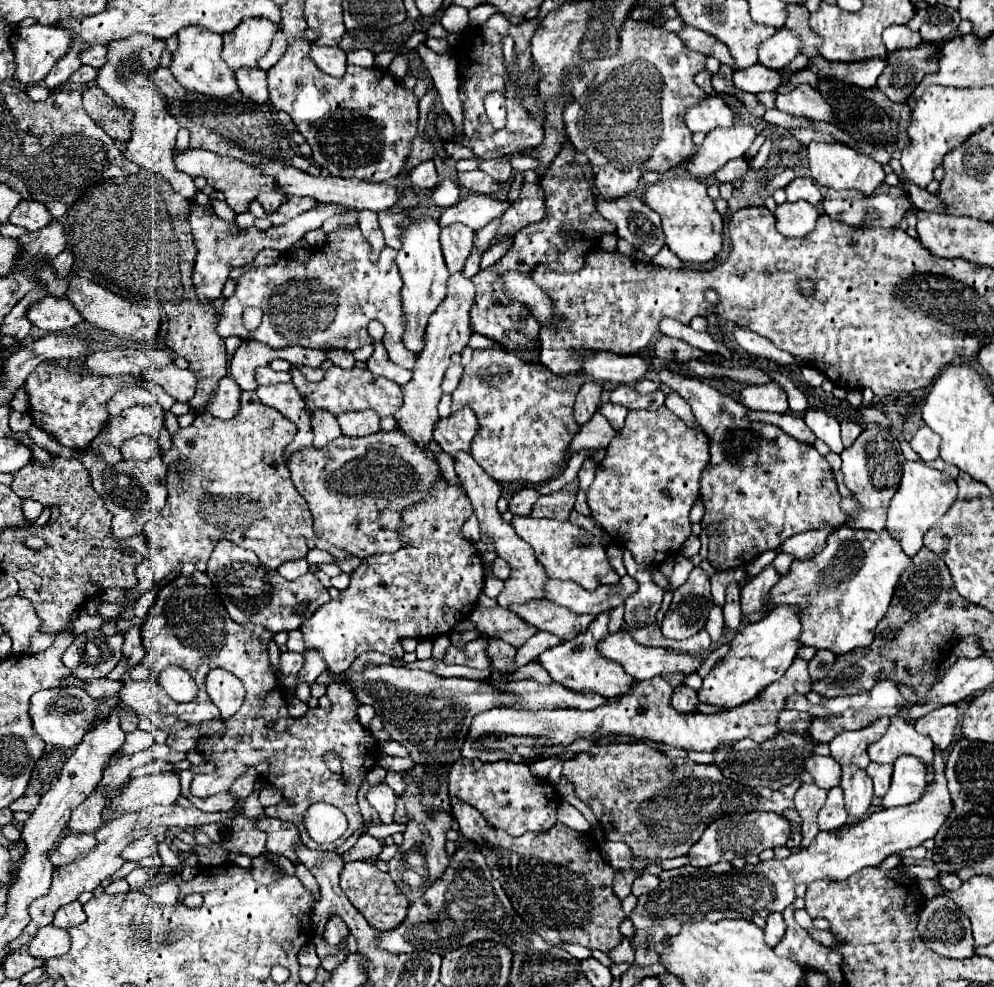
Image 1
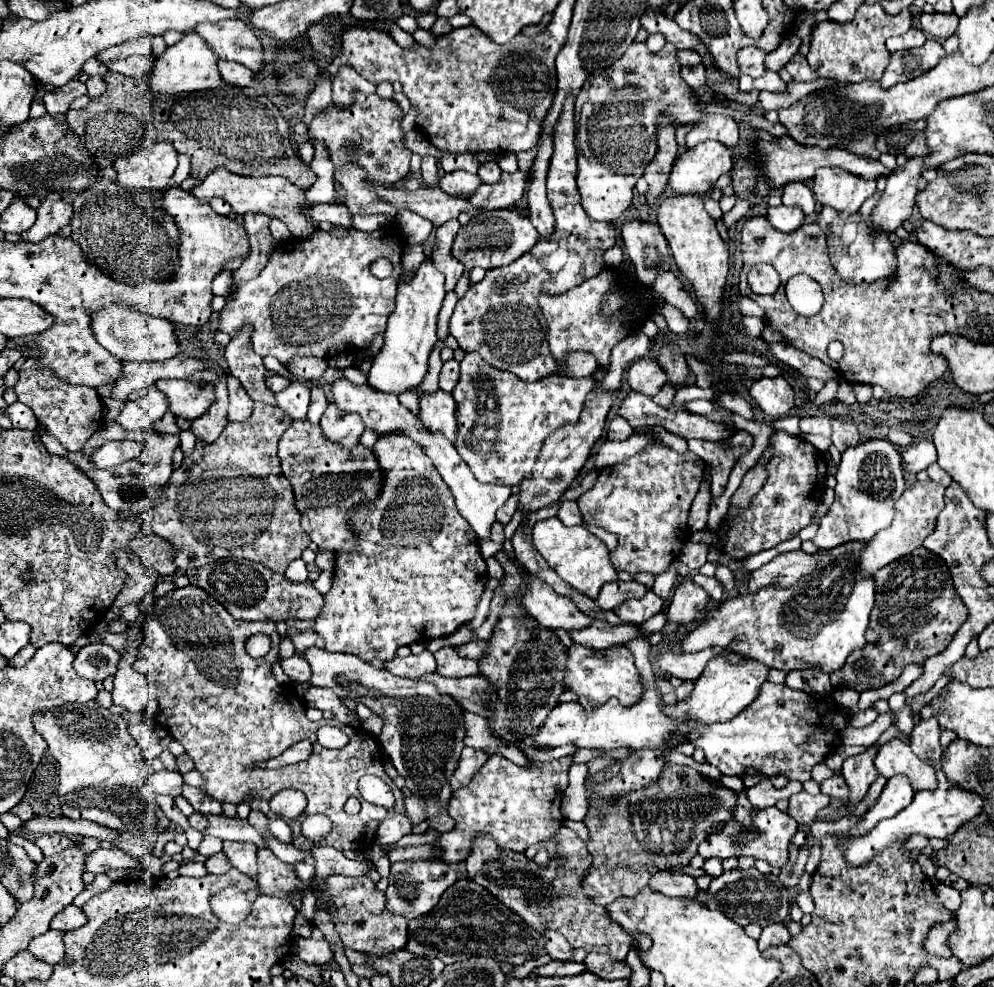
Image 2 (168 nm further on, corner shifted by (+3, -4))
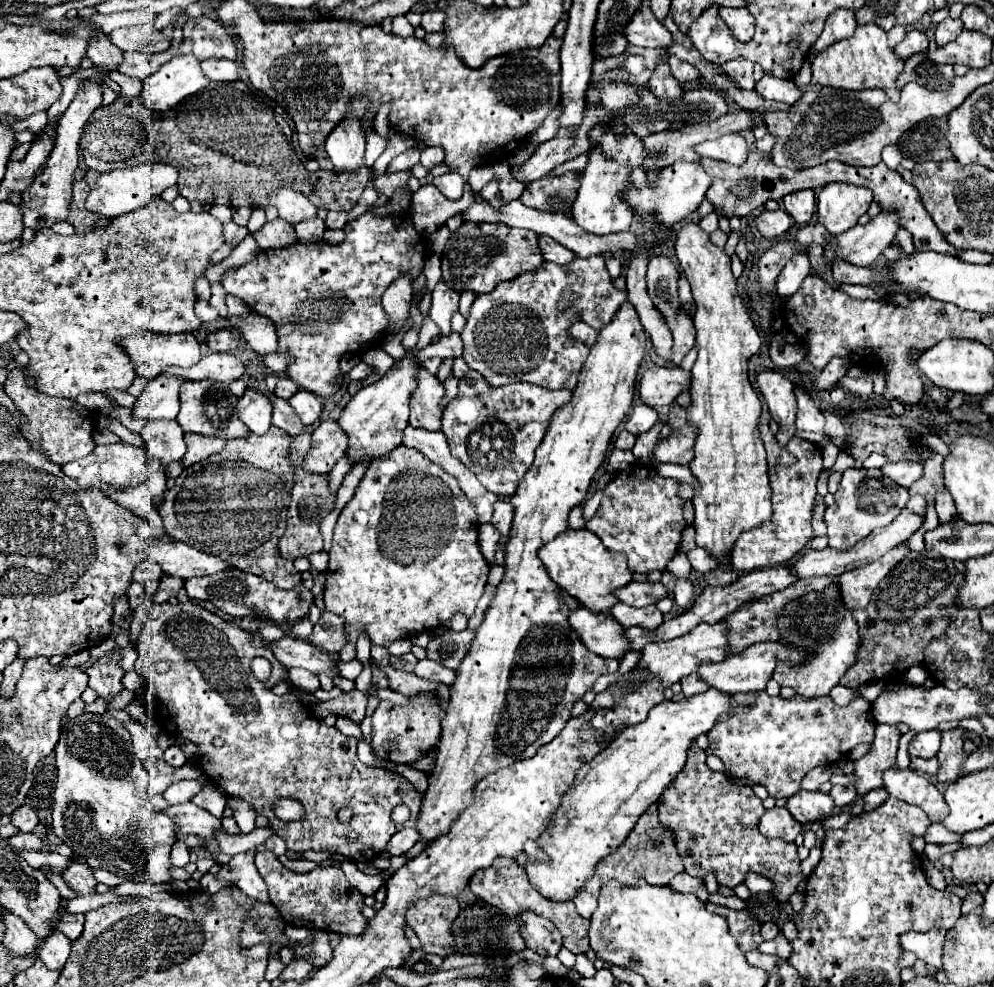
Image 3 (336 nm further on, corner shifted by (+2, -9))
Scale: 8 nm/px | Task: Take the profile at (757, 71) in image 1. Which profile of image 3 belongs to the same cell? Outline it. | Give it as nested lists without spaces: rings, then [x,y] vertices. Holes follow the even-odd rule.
[[[764,75],[754,91],[764,97],[764,99],[774,99],[774,101],[784,101],[788,105],[792,105],[794,101],[798,101],[802,97],[802,91],[794,85],[792,79],[778,79],[772,75]]]

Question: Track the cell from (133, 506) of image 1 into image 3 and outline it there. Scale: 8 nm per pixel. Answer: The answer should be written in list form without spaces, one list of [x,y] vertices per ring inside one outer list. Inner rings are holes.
[[[174,419],[148,421],[144,431],[139,434],[144,443],[148,445],[148,453],[154,455],[162,465],[180,461],[186,453],[184,431]]]

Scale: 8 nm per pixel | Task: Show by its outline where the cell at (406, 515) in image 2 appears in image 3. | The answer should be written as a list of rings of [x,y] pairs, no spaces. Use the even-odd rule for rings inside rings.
[[[394,449],[382,457],[378,457],[376,461],[370,463],[364,479],[360,481],[354,497],[350,499],[350,503],[342,509],[338,523],[334,527],[334,537],[332,537],[332,547],[330,547],[330,563],[326,569],[326,587],[324,587],[324,603],[326,609],[330,613],[340,615],[346,623],[344,623],[344,631],[346,631],[346,645],[338,651],[338,659],[340,661],[352,661],[356,659],[356,641],[362,633],[366,633],[372,641],[372,645],[380,645],[380,647],[388,647],[394,641],[400,639],[410,639],[414,635],[422,635],[422,633],[432,633],[436,627],[448,623],[456,613],[464,613],[466,617],[474,615],[476,603],[482,597],[486,579],[488,579],[488,571],[490,565],[486,563],[486,559],[480,553],[478,547],[478,525],[476,525],[476,517],[472,513],[472,503],[464,497],[464,493],[460,491],[458,483],[454,477],[450,477],[448,473],[444,473],[438,465],[434,465],[428,457],[418,455],[416,449]]]

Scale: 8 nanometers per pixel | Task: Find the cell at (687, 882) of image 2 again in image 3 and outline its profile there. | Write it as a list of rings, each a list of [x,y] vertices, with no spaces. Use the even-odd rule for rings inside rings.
[[[682,873],[680,877],[674,877],[672,883],[668,883],[668,887],[676,893],[696,893],[696,897],[700,901],[708,901],[708,891],[704,887],[704,881],[702,879],[694,879],[690,877],[688,873]]]

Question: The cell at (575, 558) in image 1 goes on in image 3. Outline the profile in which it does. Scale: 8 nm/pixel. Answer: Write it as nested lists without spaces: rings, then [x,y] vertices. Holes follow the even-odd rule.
[[[588,529],[564,531],[556,535],[550,543],[542,545],[538,557],[548,569],[548,575],[556,585],[560,585],[568,595],[576,597],[584,607],[590,607],[594,613],[610,611],[618,601],[612,591],[632,581],[632,573],[626,569],[624,555],[610,553],[602,541]]]

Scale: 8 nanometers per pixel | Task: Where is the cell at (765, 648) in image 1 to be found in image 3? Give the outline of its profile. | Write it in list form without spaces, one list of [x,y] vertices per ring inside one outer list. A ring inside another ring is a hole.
[[[714,687],[690,699],[662,701],[648,713],[646,721],[624,729],[616,741],[586,763],[578,771],[572,789],[564,795],[556,811],[556,821],[552,821],[538,839],[550,859],[546,863],[526,861],[526,873],[538,893],[552,901],[574,899],[576,889],[588,881],[596,863],[618,849],[624,837],[634,829],[638,817],[656,803],[664,787],[676,779],[686,765],[692,741],[708,733],[722,715],[730,713],[732,703],[730,693],[722,693]]]

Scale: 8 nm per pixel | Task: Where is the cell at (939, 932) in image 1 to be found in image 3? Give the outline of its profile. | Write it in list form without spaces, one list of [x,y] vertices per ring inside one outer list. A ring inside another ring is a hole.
[[[930,929],[926,933],[908,931],[900,935],[904,951],[912,951],[924,963],[942,969],[942,945],[944,945],[946,929]]]

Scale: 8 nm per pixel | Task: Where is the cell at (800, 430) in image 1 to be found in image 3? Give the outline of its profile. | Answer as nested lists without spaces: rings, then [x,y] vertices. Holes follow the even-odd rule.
[[[638,403],[632,409],[632,413],[630,413],[630,417],[628,417],[624,427],[628,431],[632,431],[634,435],[640,435],[640,433],[646,433],[654,423],[656,423],[656,411],[652,407],[644,405],[644,403]]]

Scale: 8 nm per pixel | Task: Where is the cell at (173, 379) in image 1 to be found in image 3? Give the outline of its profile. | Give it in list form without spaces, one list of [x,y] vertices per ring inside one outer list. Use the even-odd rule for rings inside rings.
[[[184,381],[180,385],[180,413],[176,421],[184,431],[192,433],[204,433],[204,435],[216,435],[224,439],[244,437],[248,433],[246,425],[242,425],[236,417],[236,405],[238,397],[234,397],[224,383],[214,381]]]

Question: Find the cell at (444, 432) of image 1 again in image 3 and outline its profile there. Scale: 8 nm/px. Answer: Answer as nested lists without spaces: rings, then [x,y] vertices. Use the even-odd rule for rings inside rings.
[[[420,369],[418,389],[410,397],[410,425],[430,431],[442,431],[442,401],[444,387],[436,375]]]

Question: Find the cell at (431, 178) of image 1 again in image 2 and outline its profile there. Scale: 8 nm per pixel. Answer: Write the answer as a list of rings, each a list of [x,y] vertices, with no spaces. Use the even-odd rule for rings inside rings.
[[[423,156],[421,160],[421,178],[427,186],[433,186],[437,182],[437,160],[433,156]]]

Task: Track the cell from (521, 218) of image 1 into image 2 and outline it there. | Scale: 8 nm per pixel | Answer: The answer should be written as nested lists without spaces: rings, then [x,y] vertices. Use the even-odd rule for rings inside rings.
[[[495,210],[495,212],[483,212],[475,216],[471,224],[461,226],[453,242],[453,254],[455,260],[459,260],[465,266],[465,270],[471,270],[475,266],[483,270],[493,270],[515,262],[519,256],[531,250],[535,242],[539,242],[539,234],[533,228],[531,220],[521,218],[515,210]]]

